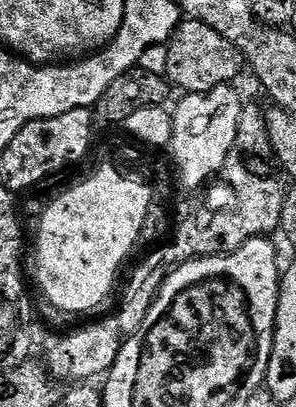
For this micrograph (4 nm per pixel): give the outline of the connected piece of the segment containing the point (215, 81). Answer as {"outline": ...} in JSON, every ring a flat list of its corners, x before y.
{"outline":[[183,19,166,49,168,66,165,79,173,86,182,87,186,94,208,92,221,84,233,85,242,68,244,70,244,57,237,46,200,20]]}

